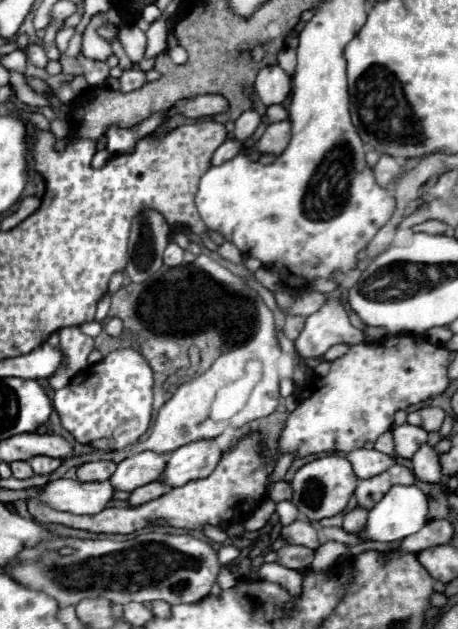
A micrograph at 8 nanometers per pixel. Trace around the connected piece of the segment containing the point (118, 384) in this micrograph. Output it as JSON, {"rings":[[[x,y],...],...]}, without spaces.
{"rings":[[[118,348],[110,352],[102,362],[90,364],[74,378],[70,378],[68,386],[64,386],[54,394],[52,404],[60,416],[60,424],[74,436],[76,442],[89,447],[92,451],[104,451],[104,443],[105,448],[110,450],[122,450],[128,444],[134,444],[150,426],[152,386],[154,386],[154,376],[146,358],[134,348]]]}

